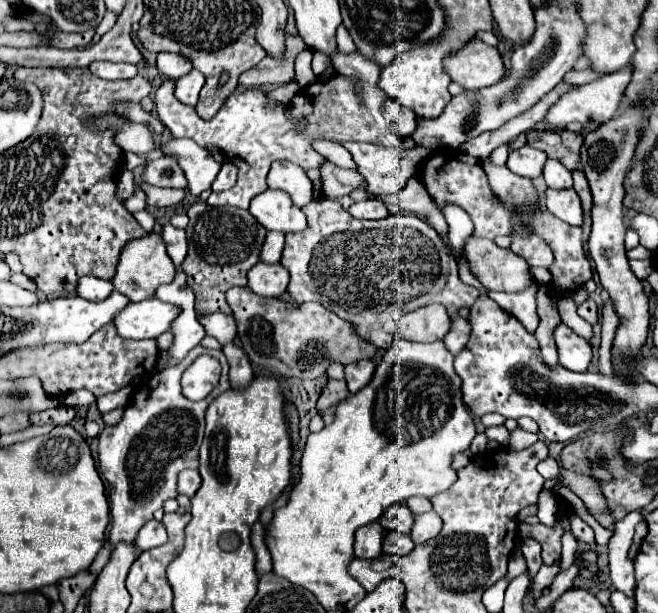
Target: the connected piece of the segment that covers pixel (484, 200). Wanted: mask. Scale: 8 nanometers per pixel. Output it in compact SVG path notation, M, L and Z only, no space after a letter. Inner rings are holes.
M459 149L439 151L423 163L419 181L427 189L429 197L437 205L437 209L443 209L445 205L457 205L463 211L467 211L475 225L475 231L473 231L475 237L485 237L485 239L495 239L499 235L511 237L513 211L509 211L509 207L505 207L503 203L497 203L497 199L493 199L493 191L487 183L487 177L485 177L485 171L483 171L479 159L473 159L471 155L461 153Z

